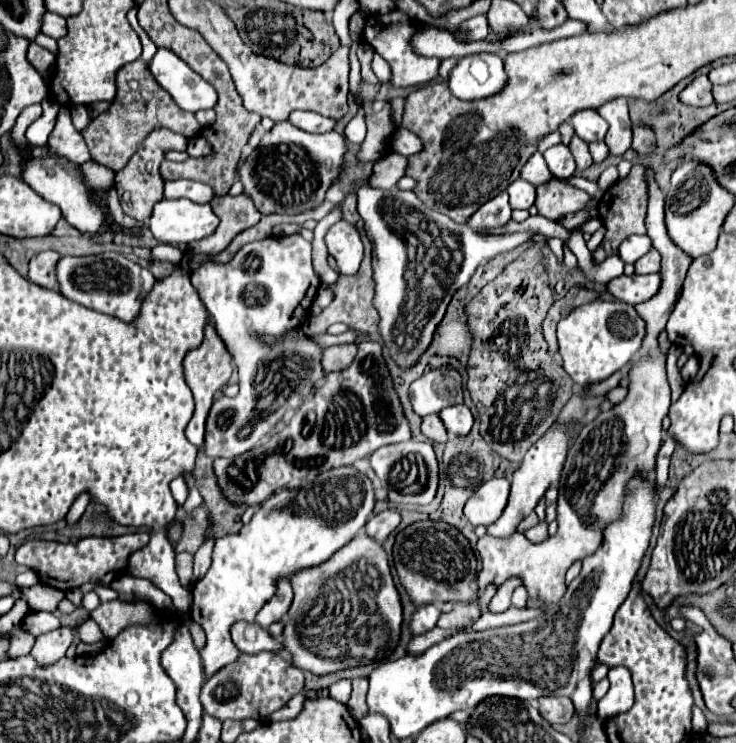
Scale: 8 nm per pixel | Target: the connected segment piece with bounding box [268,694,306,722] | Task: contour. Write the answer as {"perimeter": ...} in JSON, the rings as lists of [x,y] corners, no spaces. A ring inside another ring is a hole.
{"perimeter":[[[296,694],[282,710],[276,710],[272,713],[272,716],[268,716],[272,722],[290,720],[290,718],[296,718],[300,714],[300,710],[304,708],[304,694]]]}

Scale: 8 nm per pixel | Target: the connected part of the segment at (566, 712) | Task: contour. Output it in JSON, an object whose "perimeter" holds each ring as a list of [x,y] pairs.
{"perimeter":[[[540,698],[540,714],[550,724],[566,724],[574,714],[574,704],[570,698]]]}

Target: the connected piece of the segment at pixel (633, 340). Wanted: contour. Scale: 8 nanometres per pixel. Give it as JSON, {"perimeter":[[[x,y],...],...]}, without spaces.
{"perimeter":[[[606,300],[582,304],[558,324],[558,348],[562,356],[562,368],[580,386],[602,382],[636,356],[644,340],[644,328],[646,324],[632,304]]]}

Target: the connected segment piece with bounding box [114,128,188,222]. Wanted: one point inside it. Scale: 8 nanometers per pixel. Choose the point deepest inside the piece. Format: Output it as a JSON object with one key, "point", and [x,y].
{"point":[140,186]}

